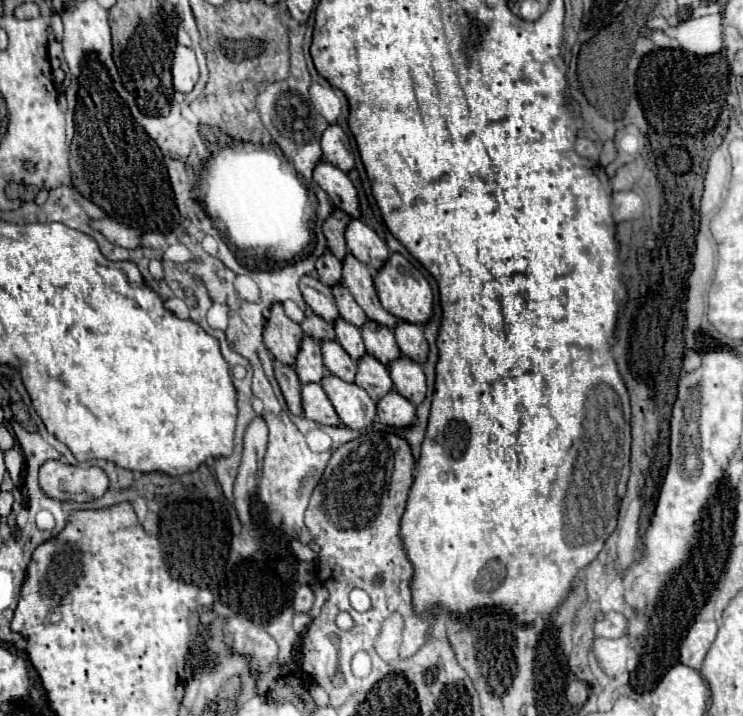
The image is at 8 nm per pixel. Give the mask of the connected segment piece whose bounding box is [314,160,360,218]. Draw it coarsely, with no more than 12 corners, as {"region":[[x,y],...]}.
{"region":[[322,160],[314,180],[338,210],[360,218],[358,192],[350,178]]}

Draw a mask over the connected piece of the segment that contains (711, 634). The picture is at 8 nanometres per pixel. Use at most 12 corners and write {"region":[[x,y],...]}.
{"region":[[714,620],[694,622],[680,662],[700,670],[716,634]]}

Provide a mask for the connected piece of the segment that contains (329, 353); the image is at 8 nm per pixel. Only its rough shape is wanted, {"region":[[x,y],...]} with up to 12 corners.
{"region":[[332,340],[320,342],[328,372],[352,384],[356,362]]}

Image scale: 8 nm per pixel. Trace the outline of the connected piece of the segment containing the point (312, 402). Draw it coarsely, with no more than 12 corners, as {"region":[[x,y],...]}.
{"region":[[320,384],[302,386],[304,416],[322,426],[340,418]]}

